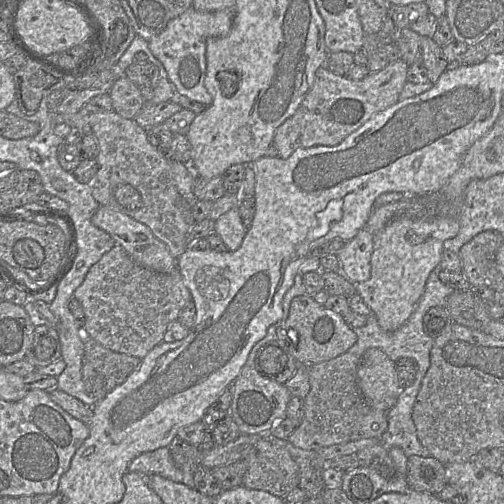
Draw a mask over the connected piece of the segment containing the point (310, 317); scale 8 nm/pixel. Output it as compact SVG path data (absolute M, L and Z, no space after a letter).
M307 294L292 299L284 328L289 337L288 350L299 365L309 367L338 357L357 341L356 333L346 323L342 315L327 309Z

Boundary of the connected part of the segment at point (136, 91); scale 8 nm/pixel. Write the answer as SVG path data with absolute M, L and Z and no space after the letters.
M119 75L109 92L113 111L126 119L133 119L145 104L140 88L125 75Z

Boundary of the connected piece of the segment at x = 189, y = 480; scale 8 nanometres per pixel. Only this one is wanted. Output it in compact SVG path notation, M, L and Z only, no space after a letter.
M168 447L138 455L130 461L128 470L145 477L157 474L174 482L185 484L190 488L195 488L193 475L185 474L175 466Z

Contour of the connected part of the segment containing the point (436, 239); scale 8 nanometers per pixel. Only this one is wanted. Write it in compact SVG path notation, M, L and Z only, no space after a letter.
M400 216L374 235L371 277L356 284L358 293L387 332L401 327L422 297L430 273L438 266L445 240L459 232L459 221L452 216Z

